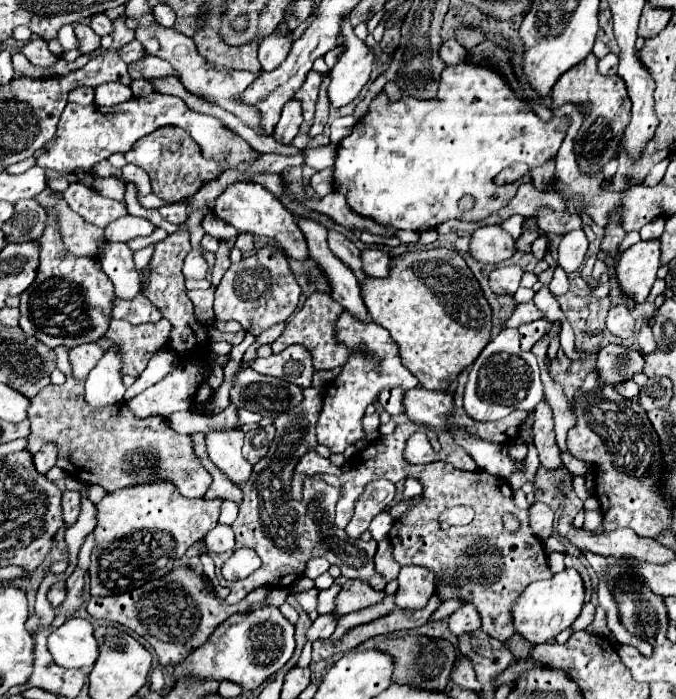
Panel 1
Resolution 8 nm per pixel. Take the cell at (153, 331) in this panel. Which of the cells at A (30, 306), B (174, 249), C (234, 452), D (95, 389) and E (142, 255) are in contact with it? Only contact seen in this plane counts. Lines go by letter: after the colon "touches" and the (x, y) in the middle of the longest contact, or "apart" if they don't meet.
A: touches (105, 331)
B: touches (170, 328)
C: apart
D: touches (119, 356)
E: apart

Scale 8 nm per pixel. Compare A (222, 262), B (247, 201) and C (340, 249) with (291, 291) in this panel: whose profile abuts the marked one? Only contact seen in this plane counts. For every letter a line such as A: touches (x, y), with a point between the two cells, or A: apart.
A: touches (222, 276)
B: touches (279, 246)
C: apart

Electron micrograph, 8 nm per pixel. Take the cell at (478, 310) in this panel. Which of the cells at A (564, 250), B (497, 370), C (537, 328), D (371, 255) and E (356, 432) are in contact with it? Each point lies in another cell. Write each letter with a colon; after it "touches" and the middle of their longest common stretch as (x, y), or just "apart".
A: apart
B: touches (479, 353)
C: apart
D: touches (384, 276)
E: touches (398, 350)

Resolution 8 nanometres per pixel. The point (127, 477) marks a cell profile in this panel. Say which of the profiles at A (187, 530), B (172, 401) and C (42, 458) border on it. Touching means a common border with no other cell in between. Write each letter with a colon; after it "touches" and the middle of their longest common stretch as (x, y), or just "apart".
A: touches (159, 479)
B: touches (145, 417)
C: touches (56, 449)

